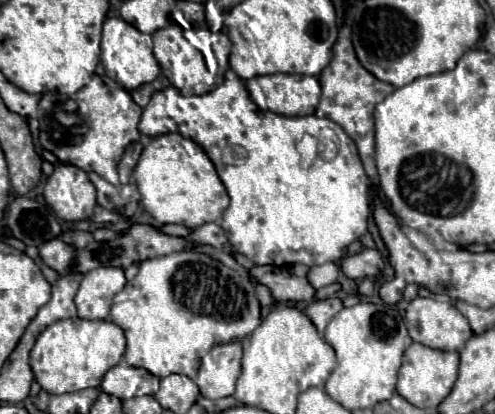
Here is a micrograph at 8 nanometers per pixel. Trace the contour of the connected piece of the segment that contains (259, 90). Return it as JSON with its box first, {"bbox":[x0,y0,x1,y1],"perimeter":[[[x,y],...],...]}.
{"bbox":[246,75,320,115],"perimeter":[[[262,75],[246,81],[250,97],[262,111],[278,115],[312,115],[320,99],[320,83],[308,75]]]}

